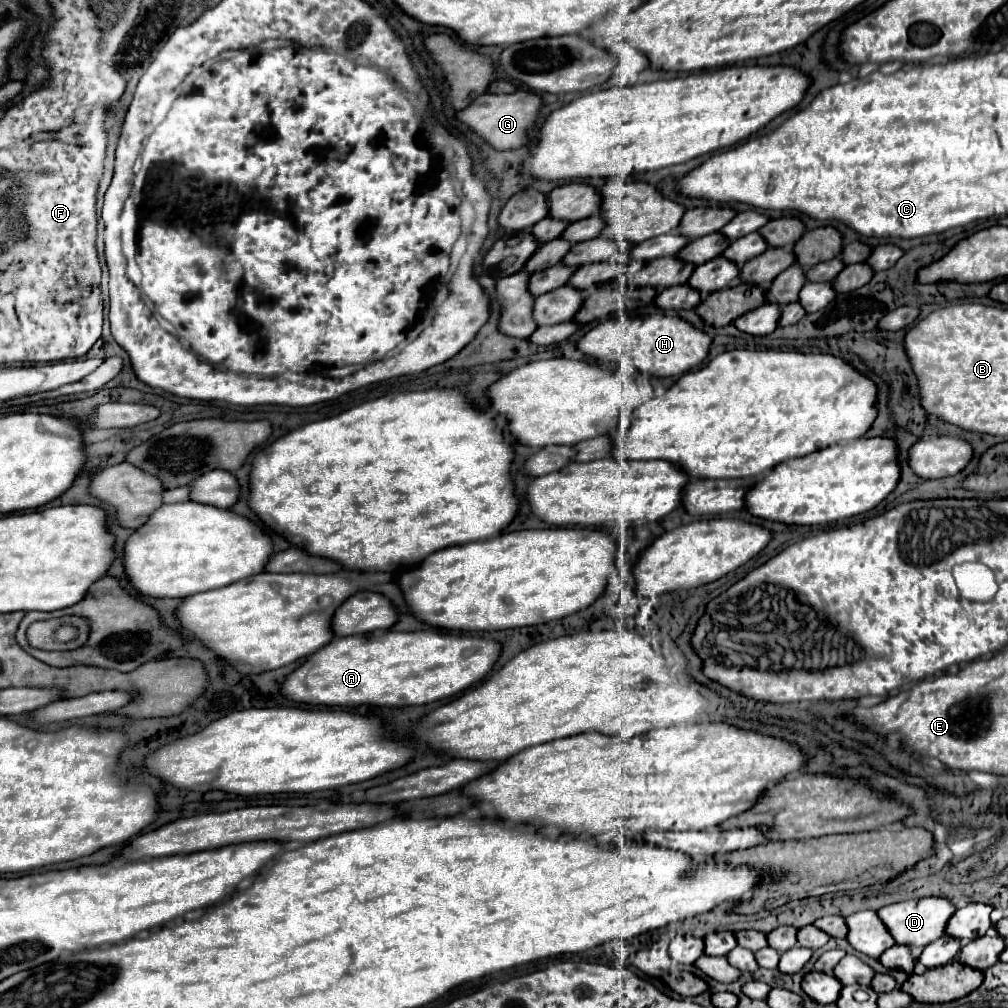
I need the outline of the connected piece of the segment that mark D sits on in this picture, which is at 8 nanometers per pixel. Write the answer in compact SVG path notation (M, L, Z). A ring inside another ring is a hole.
M921 897L921 899L909 899L909 901L881 907L877 913L897 943L903 943L913 947L915 951L921 951L925 949L925 945L933 943L945 933L947 921L953 917L955 911L957 911L955 905L945 897Z

